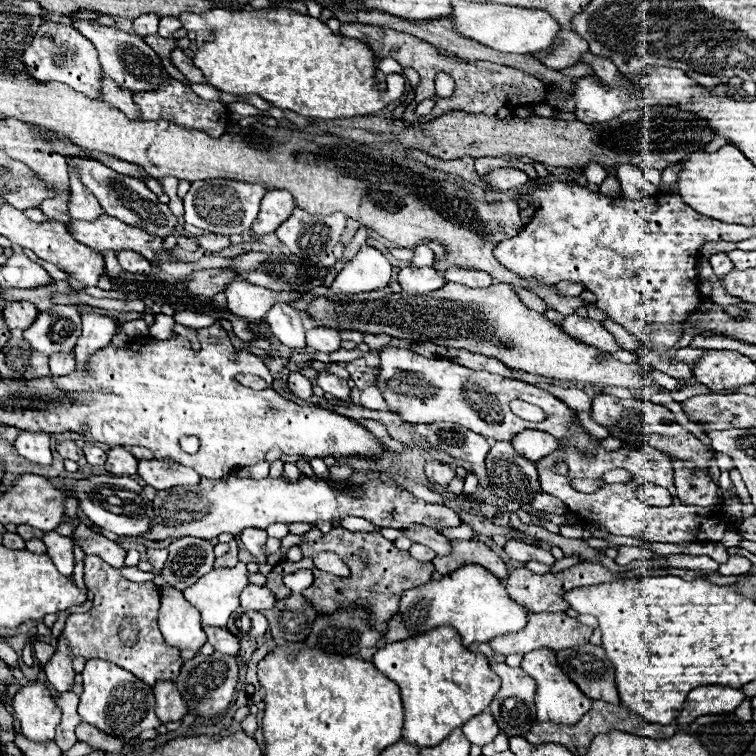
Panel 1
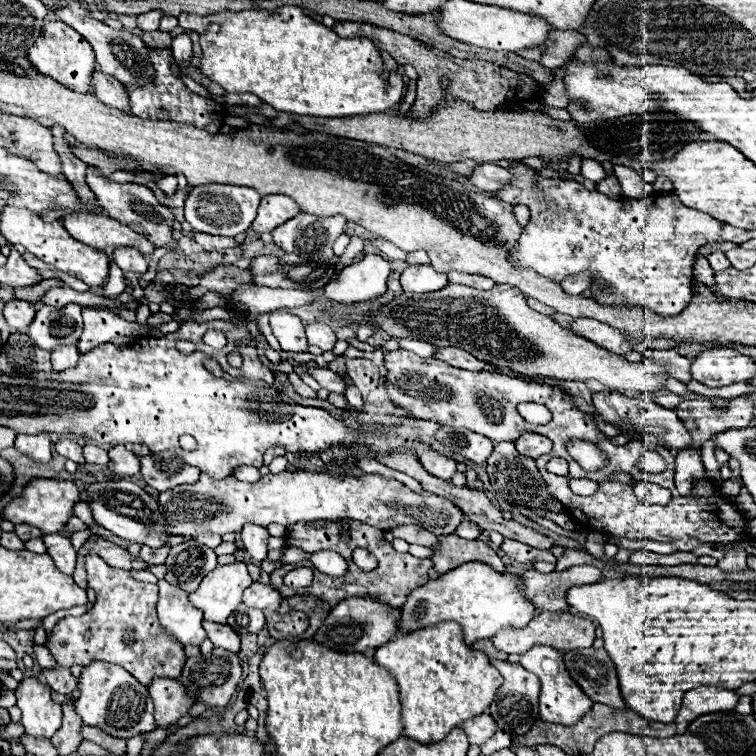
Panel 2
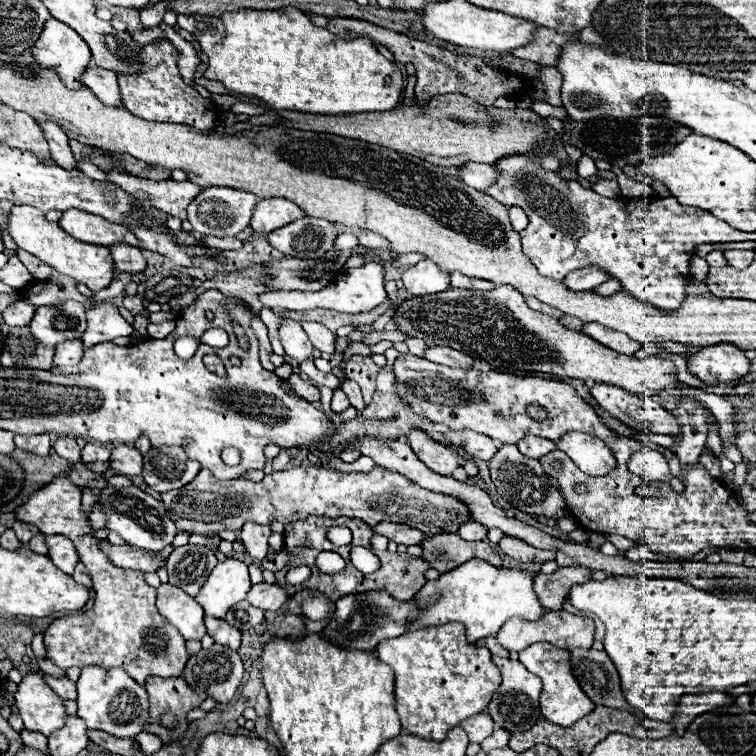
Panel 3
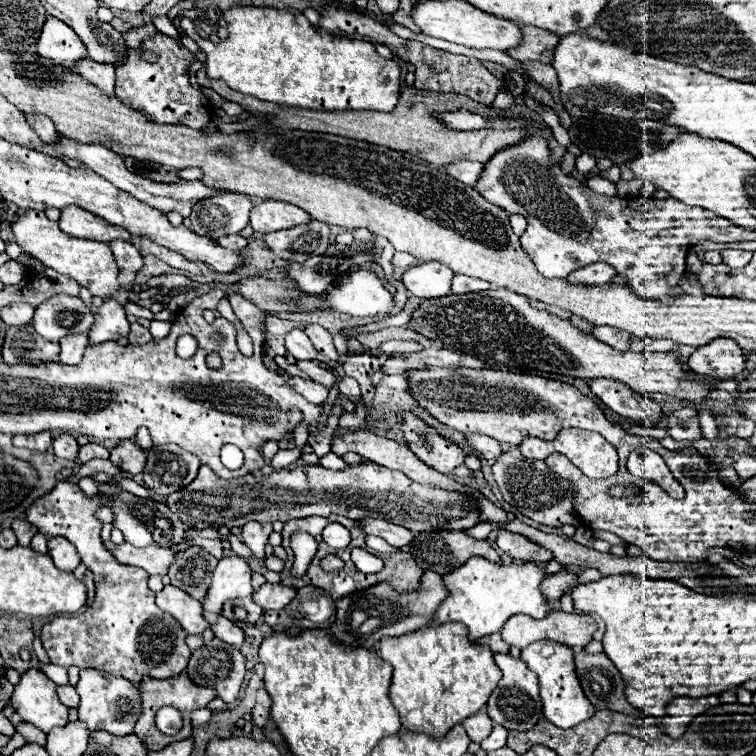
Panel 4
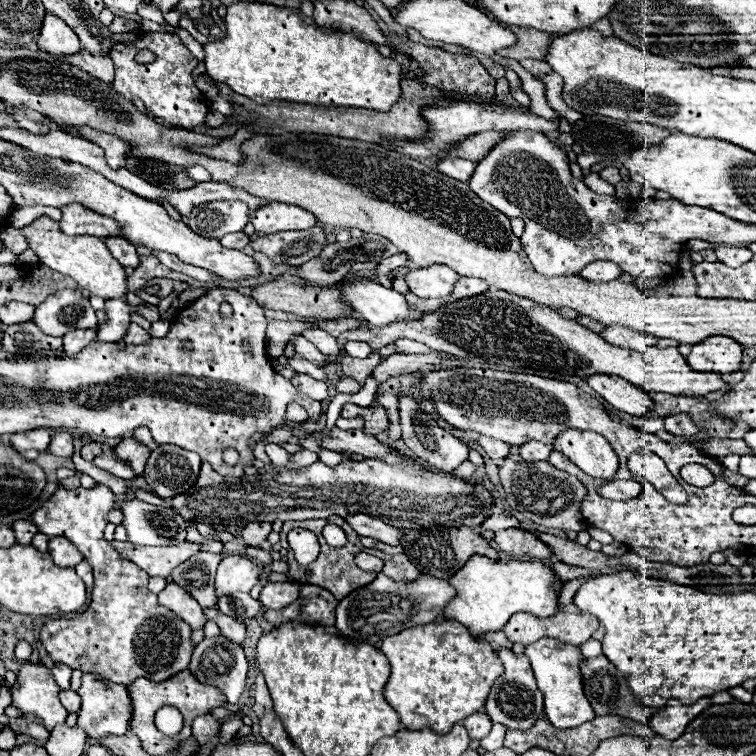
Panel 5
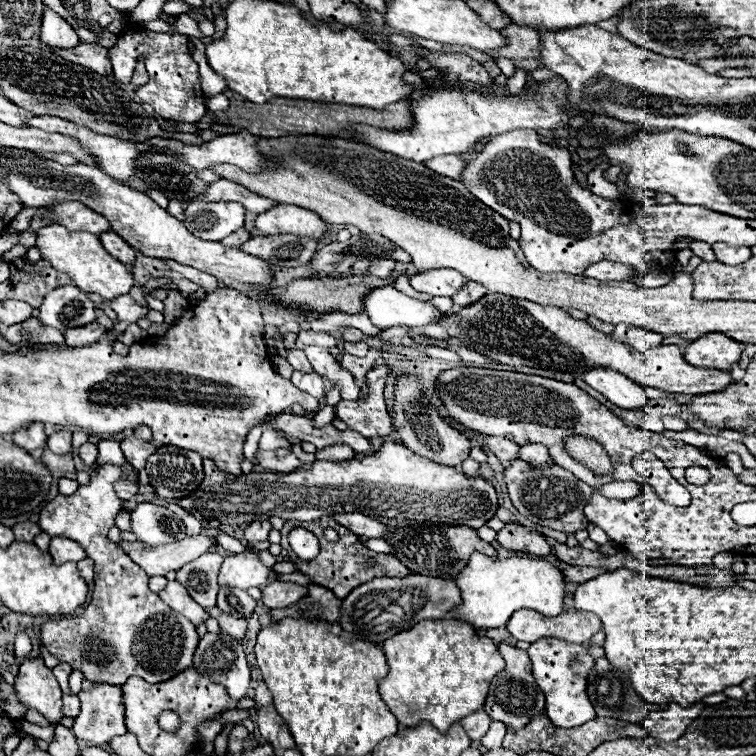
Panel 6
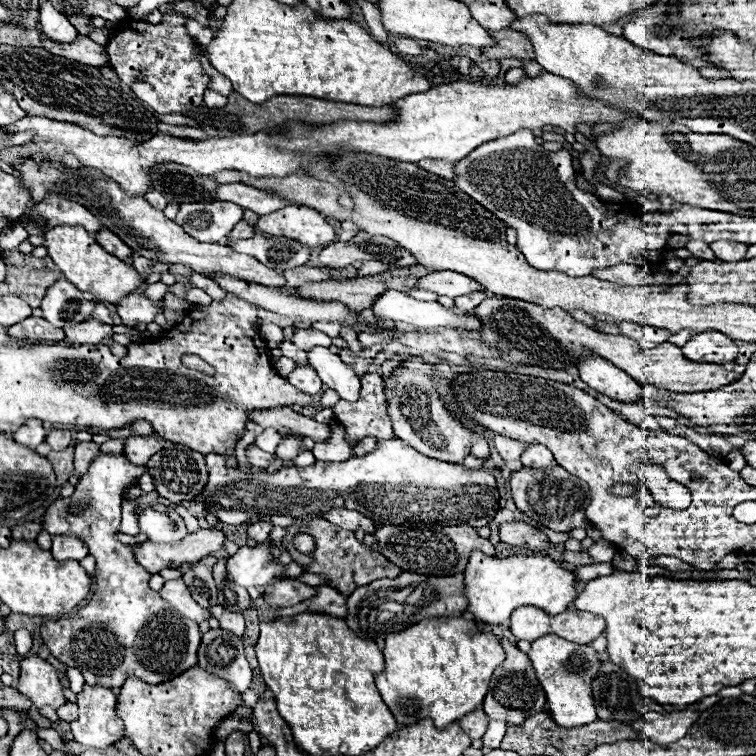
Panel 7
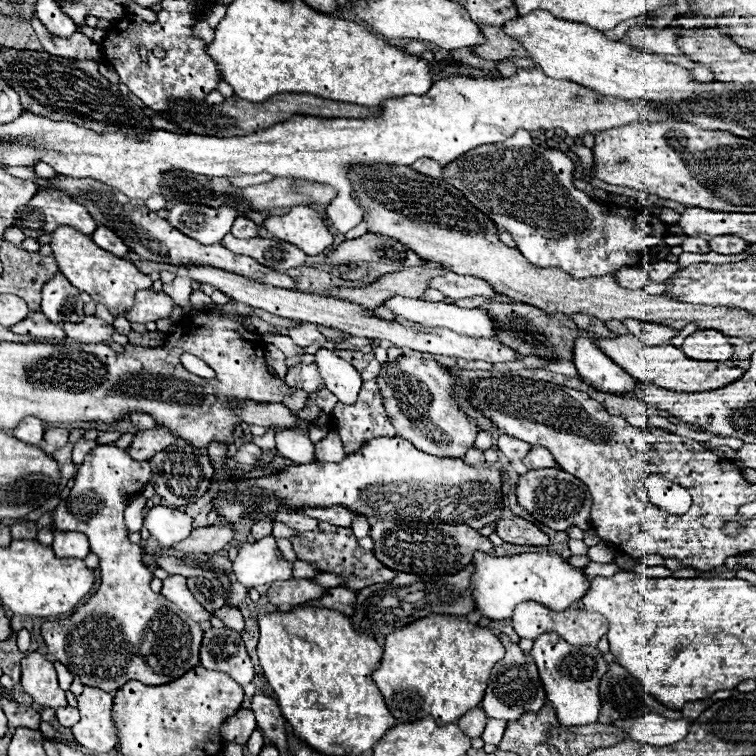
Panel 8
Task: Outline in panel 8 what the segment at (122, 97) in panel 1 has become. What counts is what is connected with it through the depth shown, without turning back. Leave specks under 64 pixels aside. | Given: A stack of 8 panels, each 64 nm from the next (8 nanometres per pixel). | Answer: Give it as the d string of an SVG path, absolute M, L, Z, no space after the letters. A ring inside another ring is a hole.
M36 16L30 18L30 24L32 24L34 32L38 34L38 38L40 38L40 42L48 54L62 56L62 58L76 58L76 60L88 60L88 58L102 60L100 46L90 42L90 38L86 38L84 34L74 32L70 38L54 36L46 30L46 26Z

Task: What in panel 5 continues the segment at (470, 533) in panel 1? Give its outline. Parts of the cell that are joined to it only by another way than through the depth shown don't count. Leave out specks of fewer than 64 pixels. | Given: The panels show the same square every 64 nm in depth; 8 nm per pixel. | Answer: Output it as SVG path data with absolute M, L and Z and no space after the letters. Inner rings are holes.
M492 514L490 518L486 518L476 530L478 532L482 532L482 530L492 530L492 532L496 532L496 530L504 530L504 528L508 528L508 526L518 526L520 522L514 518L514 516L510 516L510 518L506 518L506 516L496 516L496 514Z

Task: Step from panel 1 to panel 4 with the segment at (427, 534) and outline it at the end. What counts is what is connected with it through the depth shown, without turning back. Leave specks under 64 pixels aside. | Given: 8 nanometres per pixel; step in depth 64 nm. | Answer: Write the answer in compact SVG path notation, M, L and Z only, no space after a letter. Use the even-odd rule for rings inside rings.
M362 518L358 520L360 528L364 534L372 534L372 536L380 536L384 538L390 546L394 548L400 548L400 546L406 546L410 540L412 540L412 532L406 530L404 526L396 526L396 524L390 524L386 520L374 520L374 518Z

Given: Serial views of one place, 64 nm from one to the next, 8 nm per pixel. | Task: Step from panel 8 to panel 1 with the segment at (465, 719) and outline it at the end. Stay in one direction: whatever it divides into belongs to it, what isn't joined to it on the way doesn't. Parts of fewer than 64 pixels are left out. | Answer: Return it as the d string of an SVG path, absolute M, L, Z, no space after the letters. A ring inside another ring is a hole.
M482 712L482 714L478 714L476 718L472 718L470 722L466 722L466 724L462 726L462 730L464 730L466 738L468 738L472 744L478 744L478 746L484 746L484 744L492 742L492 740L500 734L500 730L498 730L494 718L490 718L488 712Z

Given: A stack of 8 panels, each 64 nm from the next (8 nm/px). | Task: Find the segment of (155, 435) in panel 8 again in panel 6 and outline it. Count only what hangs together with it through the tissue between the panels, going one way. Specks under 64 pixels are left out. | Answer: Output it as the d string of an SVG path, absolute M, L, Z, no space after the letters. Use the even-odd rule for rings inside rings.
M126 436L122 442L122 452L126 456L126 460L136 468L136 470L142 470L146 460L150 458L150 454L154 454L158 448L152 444L152 440L142 440L142 438L136 438L136 436Z

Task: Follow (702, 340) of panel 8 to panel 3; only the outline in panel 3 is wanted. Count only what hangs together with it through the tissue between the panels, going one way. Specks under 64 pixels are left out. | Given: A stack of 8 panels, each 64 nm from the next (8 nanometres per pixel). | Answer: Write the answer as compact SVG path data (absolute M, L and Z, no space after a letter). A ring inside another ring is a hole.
M730 342L704 346L700 352L688 356L688 372L706 384L740 380L748 374L748 370L750 360Z

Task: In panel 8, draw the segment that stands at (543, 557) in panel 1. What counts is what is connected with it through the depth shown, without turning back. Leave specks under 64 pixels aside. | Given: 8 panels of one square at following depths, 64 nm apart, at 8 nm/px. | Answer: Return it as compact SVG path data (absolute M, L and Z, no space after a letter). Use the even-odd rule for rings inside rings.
M512 516L512 518L500 518L496 522L496 532L504 542L520 544L520 546L548 546L548 536L536 528L532 522Z

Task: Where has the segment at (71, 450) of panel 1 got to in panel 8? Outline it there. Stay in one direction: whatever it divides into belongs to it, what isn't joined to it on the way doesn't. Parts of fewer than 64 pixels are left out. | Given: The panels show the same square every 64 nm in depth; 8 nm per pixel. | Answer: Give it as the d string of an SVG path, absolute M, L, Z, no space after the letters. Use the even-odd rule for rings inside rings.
M48 428L44 432L44 440L54 448L62 448L68 442L68 430L66 428Z

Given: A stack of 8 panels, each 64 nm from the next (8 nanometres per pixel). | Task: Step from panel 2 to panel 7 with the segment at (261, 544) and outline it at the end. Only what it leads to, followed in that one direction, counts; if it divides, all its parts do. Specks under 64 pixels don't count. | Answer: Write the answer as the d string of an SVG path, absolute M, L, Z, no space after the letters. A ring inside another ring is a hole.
M256 522L256 524L252 524L248 528L248 538L256 540L256 542L264 542L268 538L268 534L270 534L270 526L272 526L272 522Z

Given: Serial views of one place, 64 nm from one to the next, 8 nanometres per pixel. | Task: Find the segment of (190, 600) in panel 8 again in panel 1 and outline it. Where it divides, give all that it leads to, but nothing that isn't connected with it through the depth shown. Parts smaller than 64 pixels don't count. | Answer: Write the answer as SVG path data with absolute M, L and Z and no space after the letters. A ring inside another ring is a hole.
M156 576L156 586L160 588L162 604L158 610L160 630L170 646L178 650L190 648L200 650L206 642L206 634L200 626L200 612L184 600L184 594L172 586L168 586L160 576Z

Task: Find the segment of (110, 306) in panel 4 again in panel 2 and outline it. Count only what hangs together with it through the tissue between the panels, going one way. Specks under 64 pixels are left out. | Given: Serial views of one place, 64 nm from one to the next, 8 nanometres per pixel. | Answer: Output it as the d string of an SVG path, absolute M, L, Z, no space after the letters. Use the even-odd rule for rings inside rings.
M84 308L84 332L78 340L78 350L84 354L98 344L112 342L118 336L146 336L148 326L138 326L136 322L126 322L118 314L110 310L98 310L98 308Z

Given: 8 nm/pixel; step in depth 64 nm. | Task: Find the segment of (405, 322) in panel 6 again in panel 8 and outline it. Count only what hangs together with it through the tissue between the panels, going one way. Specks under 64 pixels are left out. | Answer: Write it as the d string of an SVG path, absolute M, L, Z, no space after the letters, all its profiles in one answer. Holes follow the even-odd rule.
M402 296L390 298L384 306L390 308L396 316L404 316L410 322L418 322L424 328L438 328L440 326L440 328L448 328L448 330L454 330L456 334L472 336L472 338L496 338L496 334L498 334L494 318L486 310L482 310L482 308L460 308L456 304L412 300L412 298L402 298Z

